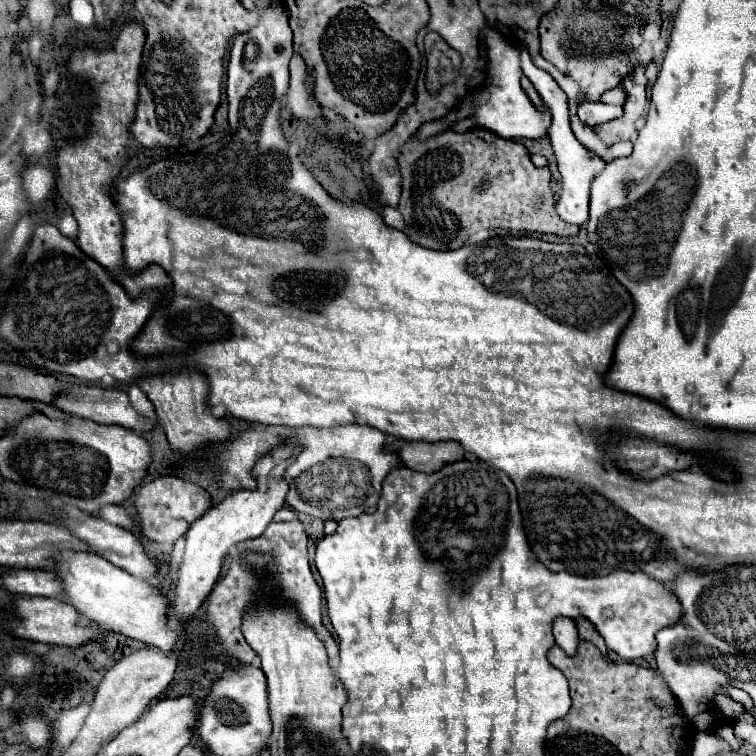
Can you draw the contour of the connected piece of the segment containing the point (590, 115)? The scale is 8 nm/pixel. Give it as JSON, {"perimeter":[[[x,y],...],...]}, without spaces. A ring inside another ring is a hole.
{"perimeter":[[[581,103],[579,105],[579,119],[589,127],[597,127],[599,123],[611,121],[621,115],[621,107],[605,105],[605,103]]]}

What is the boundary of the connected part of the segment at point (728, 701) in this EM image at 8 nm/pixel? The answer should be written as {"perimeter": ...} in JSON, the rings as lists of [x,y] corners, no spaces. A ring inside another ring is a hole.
{"perimeter":[[[716,695],[714,703],[718,706],[716,707],[717,711],[728,720],[736,720],[745,712],[743,705],[733,701],[729,696]]]}

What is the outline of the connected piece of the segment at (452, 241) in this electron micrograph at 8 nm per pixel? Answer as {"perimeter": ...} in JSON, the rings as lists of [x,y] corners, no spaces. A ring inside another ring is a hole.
{"perimeter":[[[473,127],[465,133],[449,129],[425,141],[411,135],[401,147],[399,169],[403,175],[399,211],[411,231],[409,239],[421,247],[459,249],[471,233],[481,229],[537,231],[563,237],[579,233],[577,225],[565,223],[555,213],[549,169],[535,167],[521,143],[503,139],[489,129]],[[485,181],[487,187],[477,191]]]}

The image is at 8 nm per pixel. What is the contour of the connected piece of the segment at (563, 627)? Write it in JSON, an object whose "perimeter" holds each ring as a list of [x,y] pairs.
{"perimeter":[[[557,617],[553,623],[553,635],[557,645],[567,653],[567,655],[575,655],[577,653],[577,645],[579,645],[579,635],[577,635],[577,627],[573,623],[573,619],[567,617]]]}

